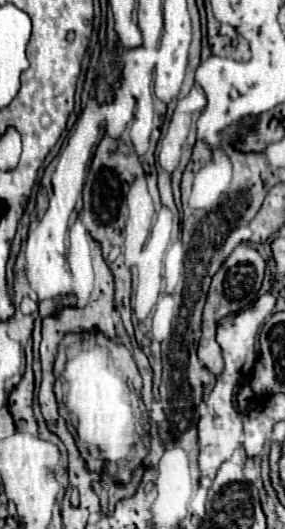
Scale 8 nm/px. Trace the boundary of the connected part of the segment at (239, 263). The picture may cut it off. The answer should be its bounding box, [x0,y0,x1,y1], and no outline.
[199,245,265,373]

